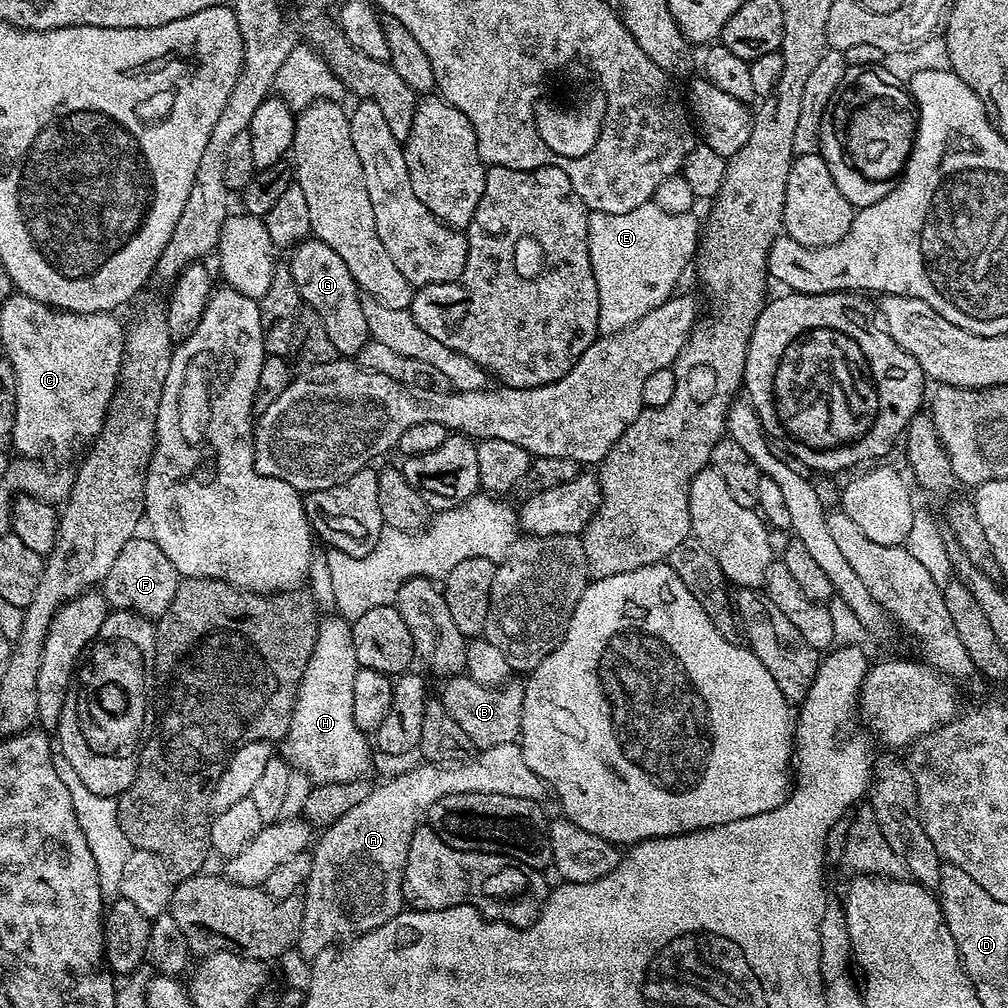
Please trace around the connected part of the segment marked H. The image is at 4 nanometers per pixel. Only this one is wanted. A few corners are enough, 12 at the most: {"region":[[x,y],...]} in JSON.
{"region":[[328,620],[283,759],[313,785],[369,775],[352,625]]}

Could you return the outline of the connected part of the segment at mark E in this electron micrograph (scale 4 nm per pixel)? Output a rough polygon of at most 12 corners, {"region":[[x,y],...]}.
{"region":[[695,211],[588,213],[600,336],[677,291]]}

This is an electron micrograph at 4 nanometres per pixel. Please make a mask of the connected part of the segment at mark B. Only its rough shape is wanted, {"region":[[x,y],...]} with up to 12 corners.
{"region":[[466,674],[439,700],[473,749],[520,734],[523,683],[487,688]]}

